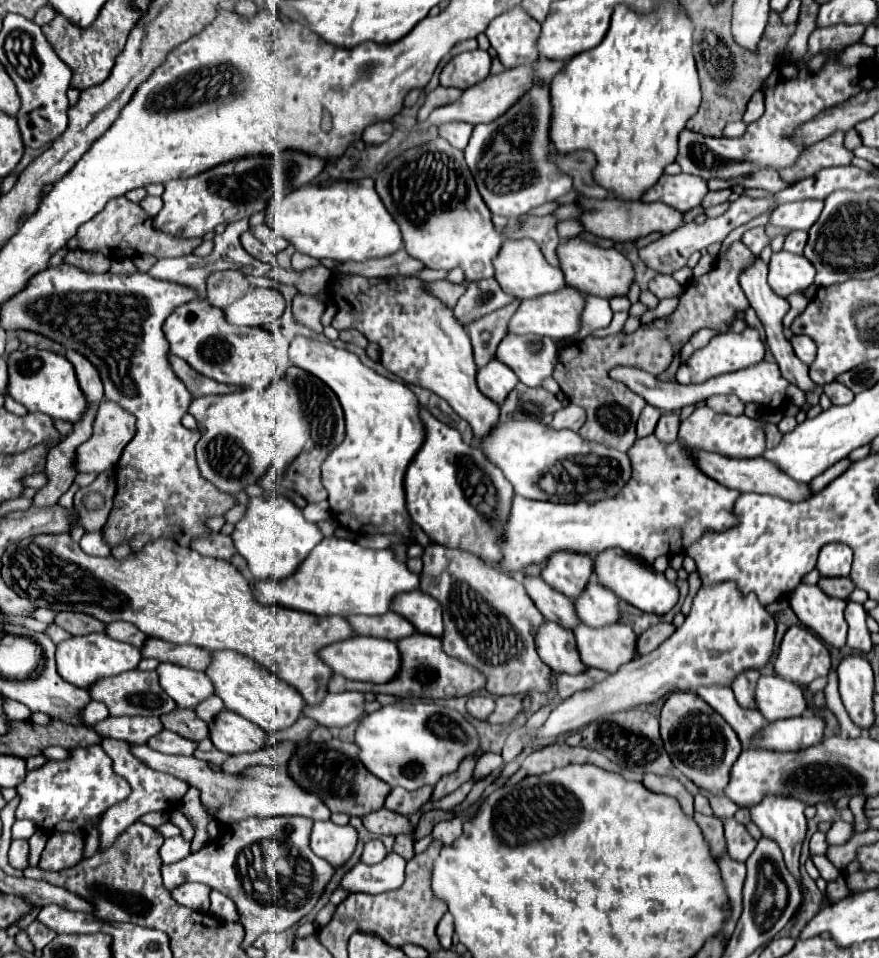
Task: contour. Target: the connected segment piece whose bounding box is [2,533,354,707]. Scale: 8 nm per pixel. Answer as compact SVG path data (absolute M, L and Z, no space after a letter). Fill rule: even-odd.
M70 533L34 535L10 545L4 551L2 577L10 589L14 589L20 597L30 597L38 607L54 611L80 611L98 617L104 623L128 621L142 629L148 637L158 637L170 643L190 643L208 651L228 649L242 653L256 661L262 669L276 673L282 681L296 687L310 707L322 703L332 675L328 665L320 661L316 653L330 643L338 643L354 635L344 617L314 617L312 613L254 601L252 581L248 581L230 561L204 557L166 537L148 541L148 545L140 551L132 551L126 559L116 559L112 555L94 557L84 553Z

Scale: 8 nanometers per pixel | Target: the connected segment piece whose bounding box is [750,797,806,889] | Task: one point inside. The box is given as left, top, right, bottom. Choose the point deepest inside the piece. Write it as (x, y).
(782, 820)

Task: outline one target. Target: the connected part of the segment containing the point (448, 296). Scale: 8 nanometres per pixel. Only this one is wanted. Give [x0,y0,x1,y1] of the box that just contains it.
[426,281,466,307]

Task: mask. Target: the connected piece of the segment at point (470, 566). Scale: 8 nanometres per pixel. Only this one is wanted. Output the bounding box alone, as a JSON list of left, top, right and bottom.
[418,545,552,695]

